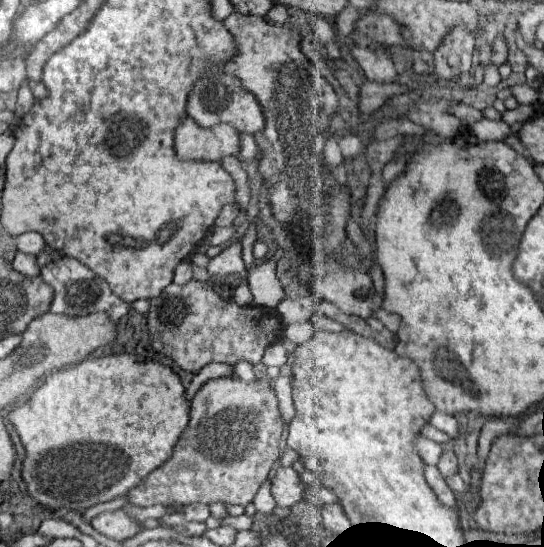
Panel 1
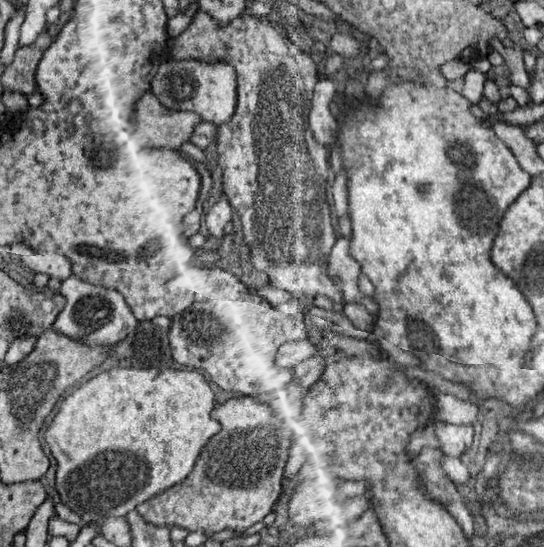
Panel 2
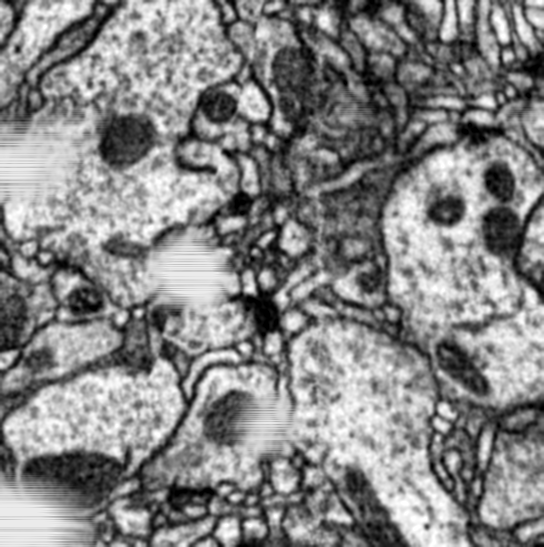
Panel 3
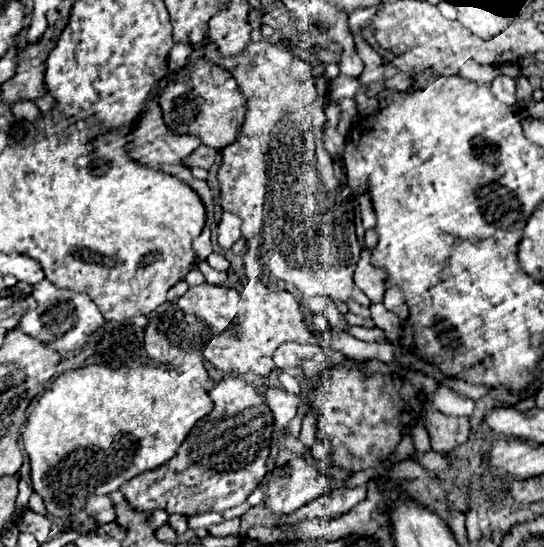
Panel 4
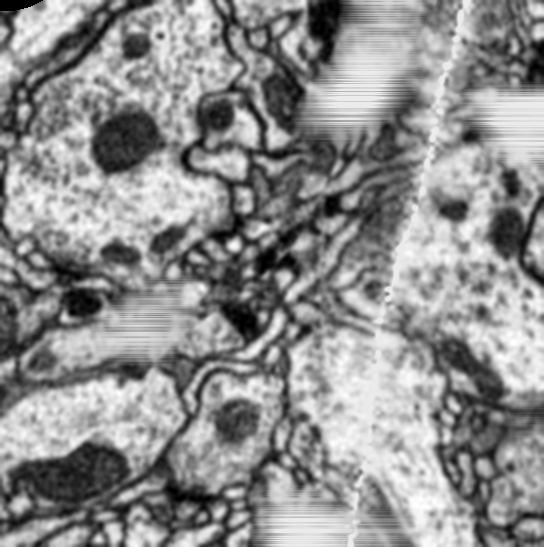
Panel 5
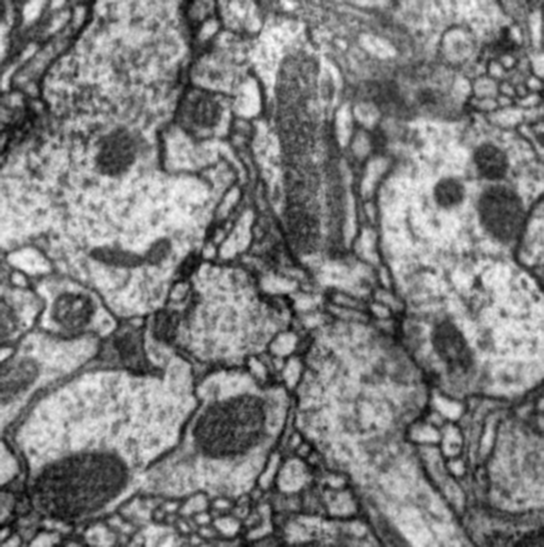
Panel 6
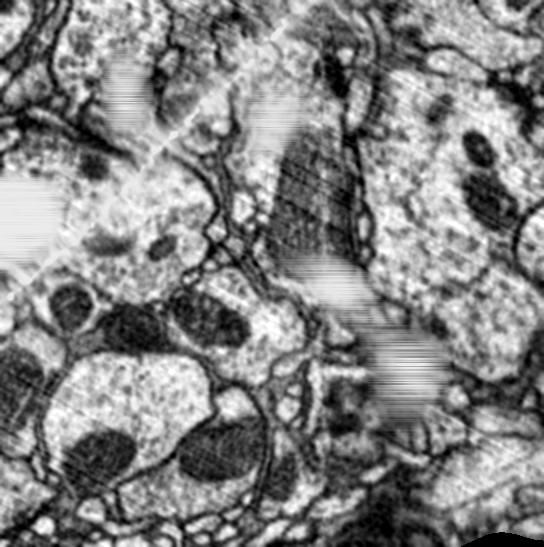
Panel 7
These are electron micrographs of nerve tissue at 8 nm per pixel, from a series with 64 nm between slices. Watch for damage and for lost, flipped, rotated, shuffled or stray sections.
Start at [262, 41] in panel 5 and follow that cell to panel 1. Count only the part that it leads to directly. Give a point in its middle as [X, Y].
[279, 15]

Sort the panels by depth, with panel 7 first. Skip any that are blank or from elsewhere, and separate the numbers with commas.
7, 4, 2, 6, 1, 3, 5

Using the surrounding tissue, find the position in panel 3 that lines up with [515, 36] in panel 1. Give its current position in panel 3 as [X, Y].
[517, 26]

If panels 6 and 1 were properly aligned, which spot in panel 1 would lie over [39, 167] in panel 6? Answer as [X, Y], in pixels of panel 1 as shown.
[44, 153]

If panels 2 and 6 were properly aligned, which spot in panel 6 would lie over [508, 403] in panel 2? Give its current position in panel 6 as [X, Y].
[500, 395]

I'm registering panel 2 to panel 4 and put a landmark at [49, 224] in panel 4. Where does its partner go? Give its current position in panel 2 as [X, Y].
[45, 220]

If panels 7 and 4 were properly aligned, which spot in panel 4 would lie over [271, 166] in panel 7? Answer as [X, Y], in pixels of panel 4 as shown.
[255, 182]

